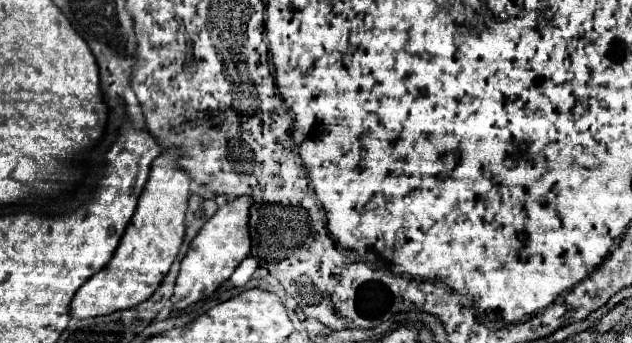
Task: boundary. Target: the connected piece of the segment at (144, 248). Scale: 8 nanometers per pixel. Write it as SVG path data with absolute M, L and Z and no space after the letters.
M164 151L152 161L150 177L138 199L136 213L130 219L130 225L126 227L126 233L122 235L114 257L102 271L92 275L78 289L70 303L70 315L74 319L110 315L114 311L140 305L142 301L152 297L152 293L170 271L170 265L176 259L184 239L184 213L190 197L190 177L176 167L176 161L176 151Z

